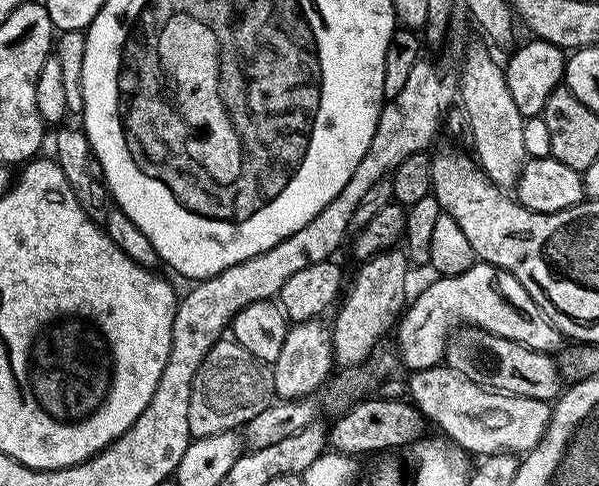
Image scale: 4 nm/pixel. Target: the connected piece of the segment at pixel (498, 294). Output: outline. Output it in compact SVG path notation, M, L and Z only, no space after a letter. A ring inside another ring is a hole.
M477 261L467 271L463 271L463 275L438 276L433 280L437 281L431 282L414 301L412 298L408 302L395 326L395 349L399 354L400 364L406 365L406 370L430 369L442 364L445 346L448 345L456 325L482 329L540 353L552 354L553 349L562 348L560 331L550 323L547 315L543 315L535 299L531 299L531 295L523 291L523 283L519 283L515 275L488 265L486 261Z

